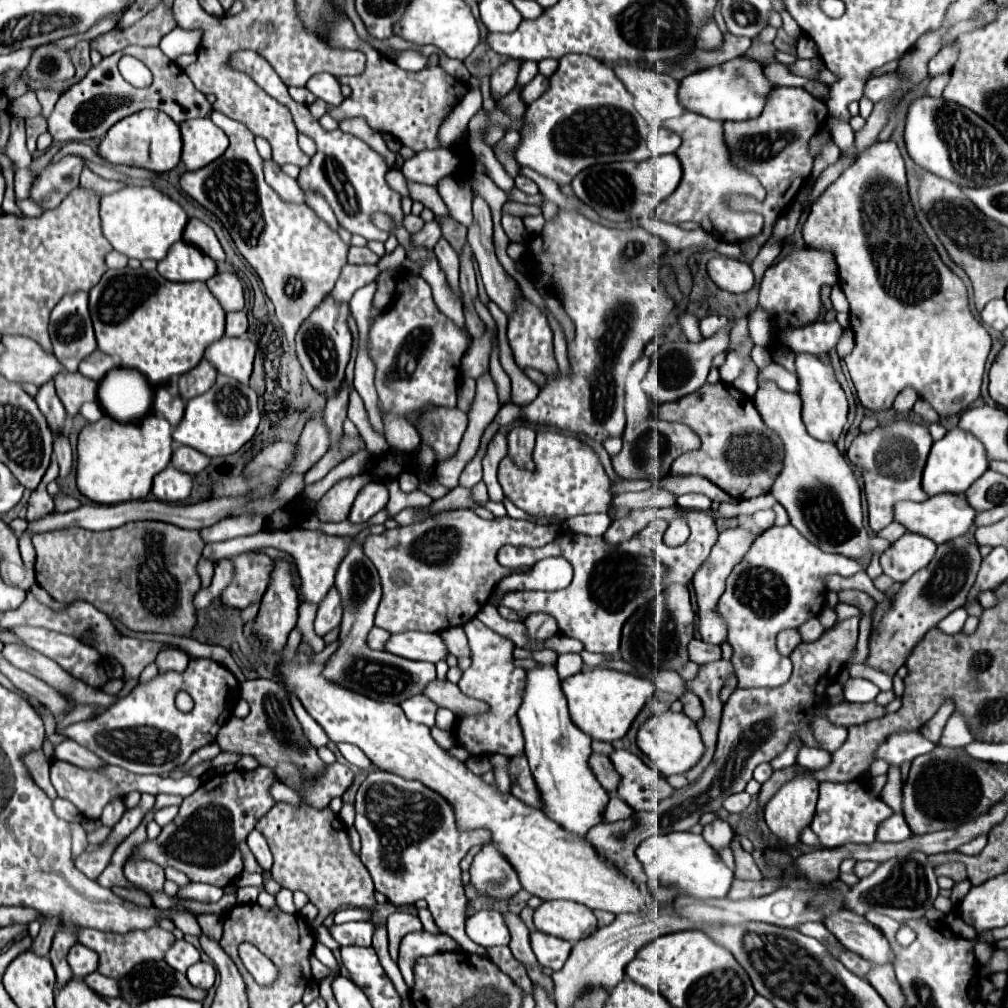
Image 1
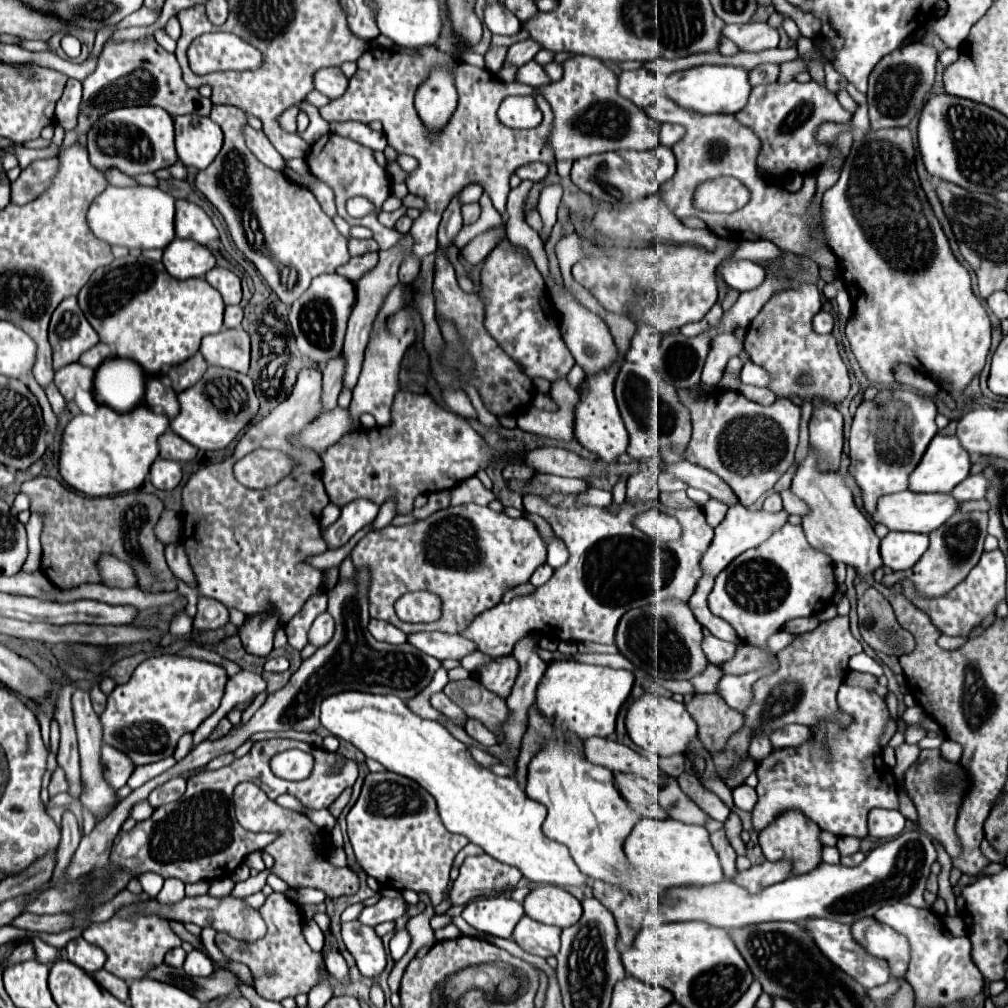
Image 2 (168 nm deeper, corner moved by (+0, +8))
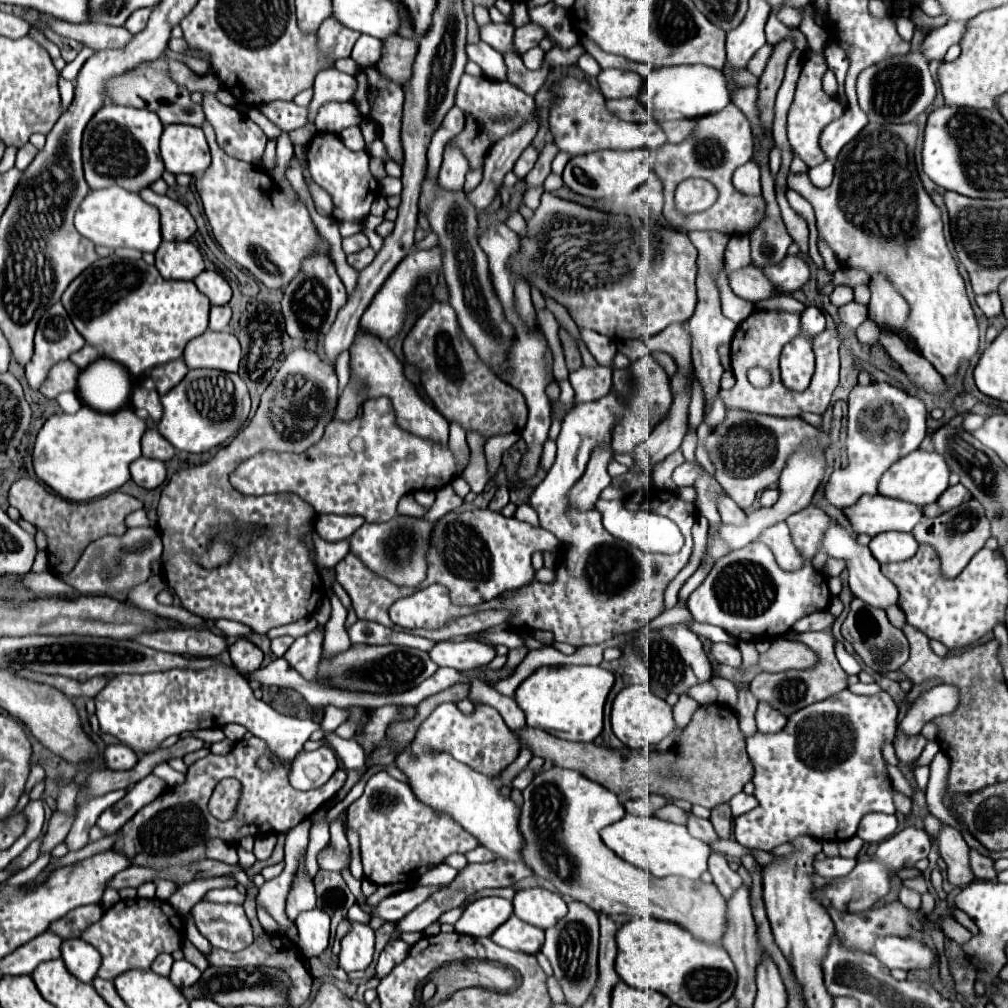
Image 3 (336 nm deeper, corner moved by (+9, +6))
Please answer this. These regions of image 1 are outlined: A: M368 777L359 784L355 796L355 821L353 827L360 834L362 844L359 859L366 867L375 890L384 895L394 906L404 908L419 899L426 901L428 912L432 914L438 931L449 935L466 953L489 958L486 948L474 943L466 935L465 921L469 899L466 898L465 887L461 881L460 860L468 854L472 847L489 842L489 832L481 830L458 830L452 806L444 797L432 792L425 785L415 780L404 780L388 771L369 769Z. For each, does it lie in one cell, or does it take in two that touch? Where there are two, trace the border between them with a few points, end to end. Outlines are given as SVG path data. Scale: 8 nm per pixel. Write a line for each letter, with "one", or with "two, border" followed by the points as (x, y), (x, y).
A: one

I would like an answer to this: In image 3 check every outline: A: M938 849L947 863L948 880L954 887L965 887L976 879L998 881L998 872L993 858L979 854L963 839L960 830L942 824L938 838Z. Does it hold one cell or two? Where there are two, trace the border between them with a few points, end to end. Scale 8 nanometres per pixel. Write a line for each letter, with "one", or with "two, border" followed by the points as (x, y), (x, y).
A: two, border (970, 849), (969, 864), (971, 872), (976, 878)

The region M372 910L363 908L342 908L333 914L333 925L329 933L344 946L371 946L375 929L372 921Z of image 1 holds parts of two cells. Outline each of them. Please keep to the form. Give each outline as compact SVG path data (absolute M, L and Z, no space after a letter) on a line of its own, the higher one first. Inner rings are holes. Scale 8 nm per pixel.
M342 908L333 914L333 924L342 924L372 919L372 910L363 908Z
M360 920L346 922L342 924L333 924L329 927L329 933L340 944L344 946L371 946L375 929L377 928L372 921Z

